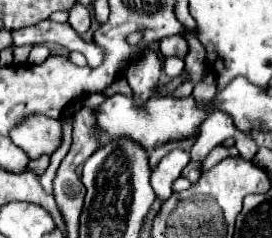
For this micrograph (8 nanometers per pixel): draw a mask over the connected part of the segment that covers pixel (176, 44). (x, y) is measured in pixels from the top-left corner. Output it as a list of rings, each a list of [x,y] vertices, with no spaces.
[[[169,36],[169,38],[163,38],[159,42],[159,48],[161,48],[161,54],[163,56],[179,56],[179,58],[185,58],[185,54],[189,52],[189,44],[183,36]]]

